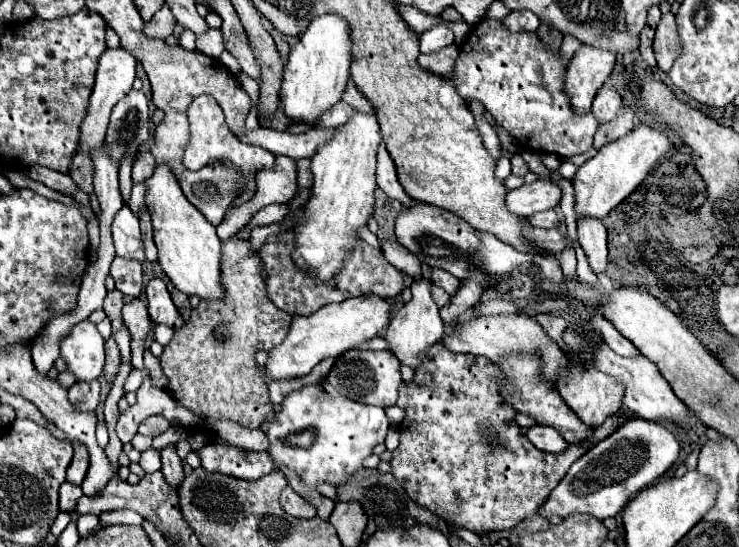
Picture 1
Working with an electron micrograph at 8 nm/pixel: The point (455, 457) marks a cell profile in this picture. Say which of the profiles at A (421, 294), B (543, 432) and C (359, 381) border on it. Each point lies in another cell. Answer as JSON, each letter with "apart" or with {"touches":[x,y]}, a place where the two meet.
{"A":{"touches":[426,354]},"B":{"touches":[544,450]},"C":{"touches":[398,393]}}

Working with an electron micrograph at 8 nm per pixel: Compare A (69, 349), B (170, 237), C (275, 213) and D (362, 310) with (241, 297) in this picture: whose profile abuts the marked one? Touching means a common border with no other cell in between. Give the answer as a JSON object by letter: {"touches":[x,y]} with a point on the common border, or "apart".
{"A":"apart","B":{"touches":[221,278]},"C":{"touches":[242,237]},"D":{"touches":[285,336]}}

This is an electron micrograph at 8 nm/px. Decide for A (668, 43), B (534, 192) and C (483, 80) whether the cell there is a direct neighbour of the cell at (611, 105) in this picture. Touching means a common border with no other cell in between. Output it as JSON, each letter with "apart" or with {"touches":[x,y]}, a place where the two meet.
{"A":"apart","B":"apart","C":{"touches":[595,116]}}

